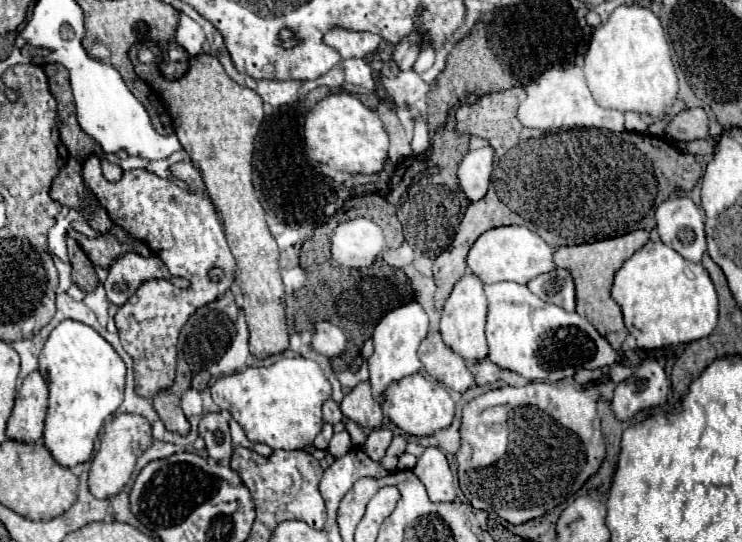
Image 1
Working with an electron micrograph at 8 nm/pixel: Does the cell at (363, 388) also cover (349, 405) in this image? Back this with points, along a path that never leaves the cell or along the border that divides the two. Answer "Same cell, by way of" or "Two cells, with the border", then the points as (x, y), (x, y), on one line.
Same cell, by way of (357, 398)

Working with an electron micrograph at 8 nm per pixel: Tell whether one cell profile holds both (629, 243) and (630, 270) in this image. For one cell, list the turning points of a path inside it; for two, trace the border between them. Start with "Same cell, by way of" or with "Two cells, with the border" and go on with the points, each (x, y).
Two cells, with the border (629, 337), (621, 308), (611, 297), (611, 289), (614, 283), (614, 276), (621, 268), (621, 265), (639, 251), (652, 235)

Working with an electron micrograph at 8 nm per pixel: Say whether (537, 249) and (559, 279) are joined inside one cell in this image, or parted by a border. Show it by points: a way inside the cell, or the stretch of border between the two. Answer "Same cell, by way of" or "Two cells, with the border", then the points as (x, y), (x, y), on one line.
Two cells, with the border (527, 286), (527, 283), (535, 279), (535, 277), (538, 277), (539, 275), (545, 273), (553, 272), (556, 268)

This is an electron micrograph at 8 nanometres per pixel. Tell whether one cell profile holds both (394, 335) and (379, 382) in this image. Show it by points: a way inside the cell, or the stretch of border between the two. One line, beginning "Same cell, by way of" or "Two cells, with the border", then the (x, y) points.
Same cell, by way of (386, 369), (383, 383)

